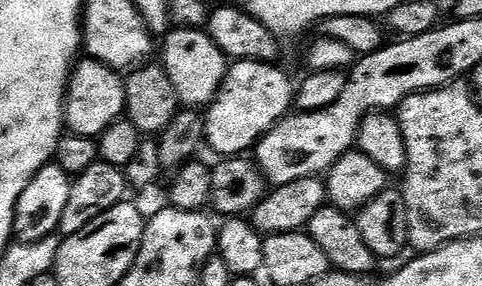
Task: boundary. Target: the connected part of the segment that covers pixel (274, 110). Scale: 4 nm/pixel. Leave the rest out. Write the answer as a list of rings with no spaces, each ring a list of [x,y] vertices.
[[[236,60],[227,67],[224,82],[216,98],[205,109],[205,143],[218,158],[238,158],[249,153],[258,139],[272,126],[279,124],[294,104],[295,85],[277,63],[265,64],[251,60]]]

